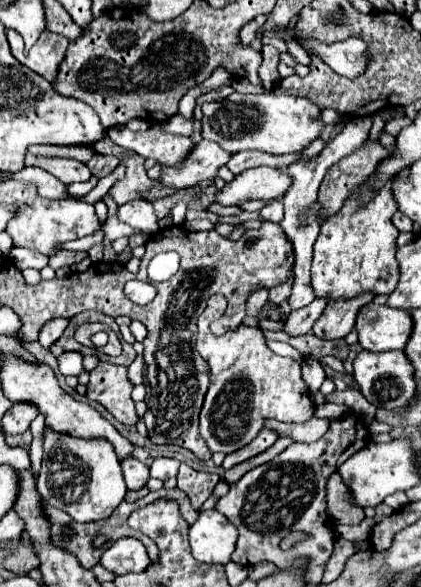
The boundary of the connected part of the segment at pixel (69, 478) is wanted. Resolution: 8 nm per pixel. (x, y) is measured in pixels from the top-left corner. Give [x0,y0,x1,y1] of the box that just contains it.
[37,429,127,523]

